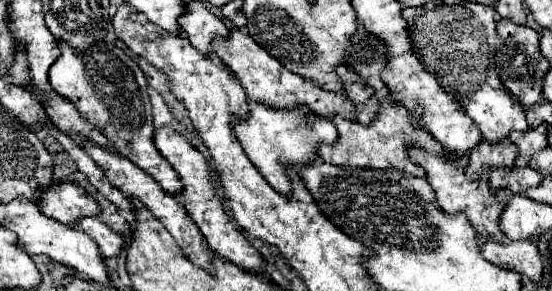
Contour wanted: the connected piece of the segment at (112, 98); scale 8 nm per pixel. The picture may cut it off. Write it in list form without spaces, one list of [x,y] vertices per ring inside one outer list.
[[[98,41],[88,49],[70,49],[68,43],[60,43],[62,55],[50,69],[50,85],[56,93],[76,103],[78,111],[90,121],[94,127],[112,141],[112,147],[134,161],[140,169],[152,175],[164,191],[180,193],[180,179],[168,161],[164,161],[162,153],[154,147],[152,141],[152,111],[150,111],[150,97],[148,85],[142,69],[136,61],[120,49],[116,43]]]

